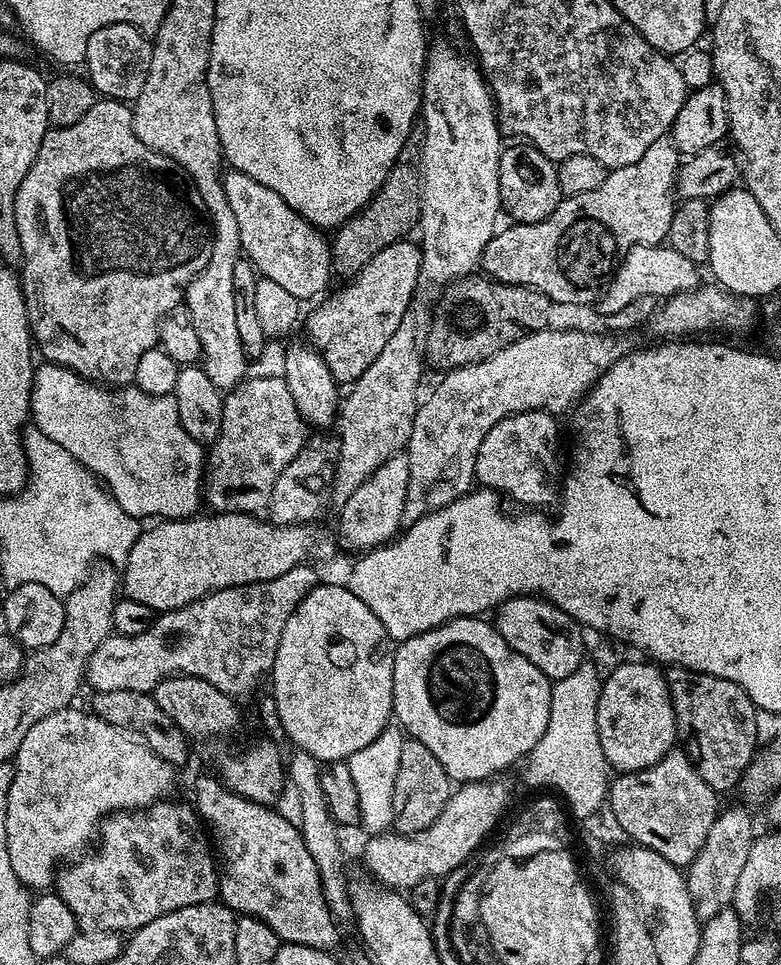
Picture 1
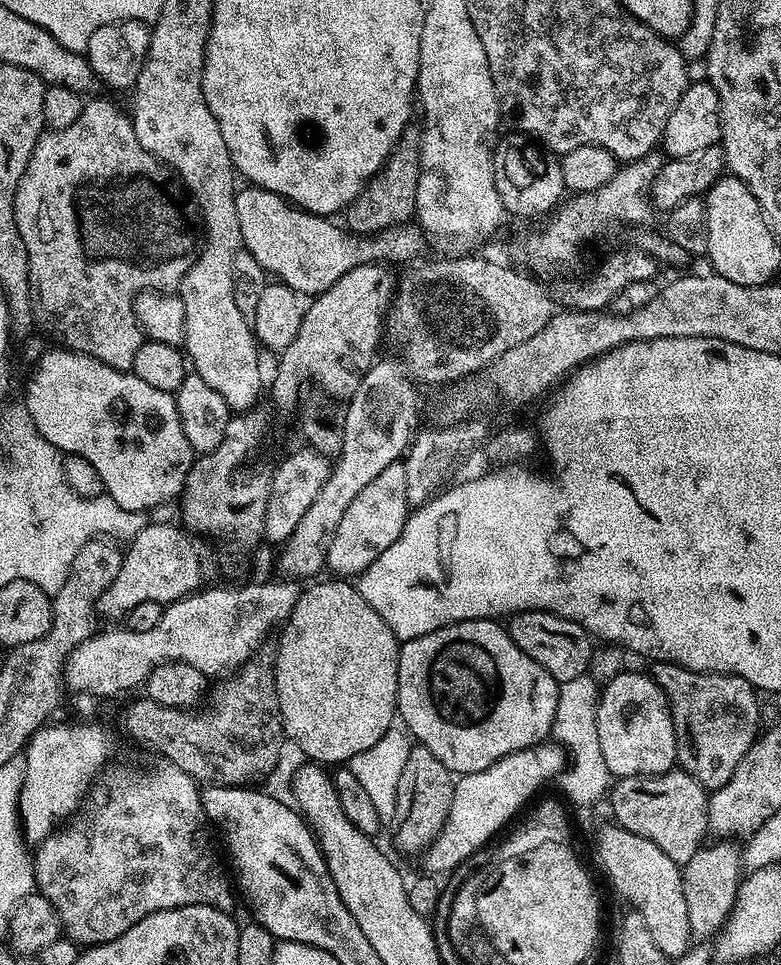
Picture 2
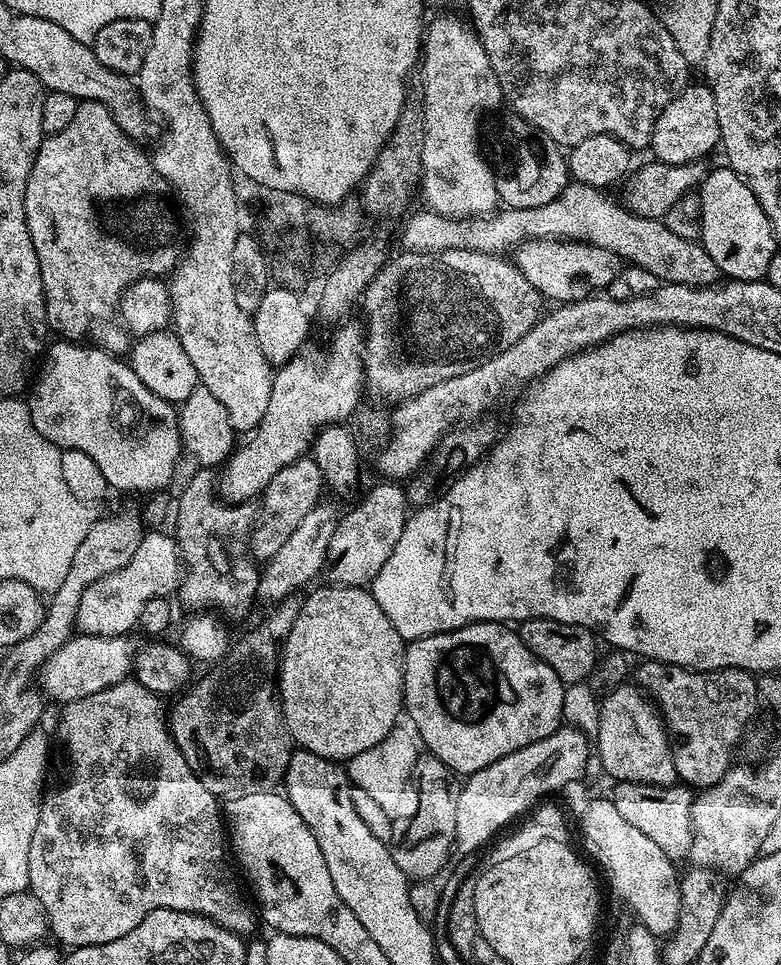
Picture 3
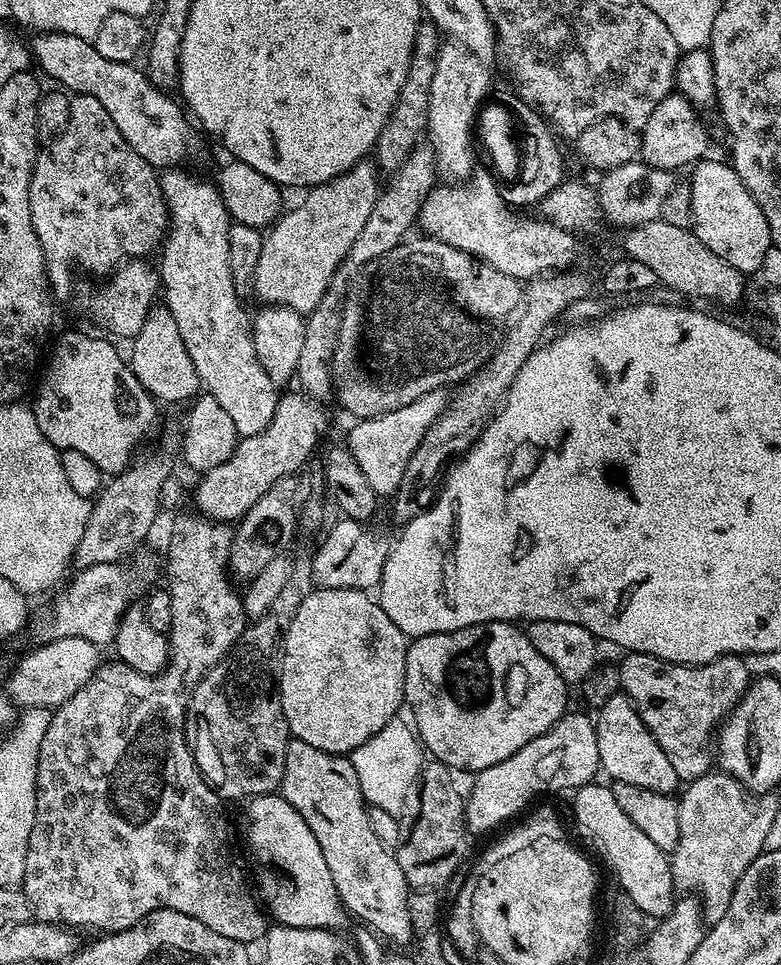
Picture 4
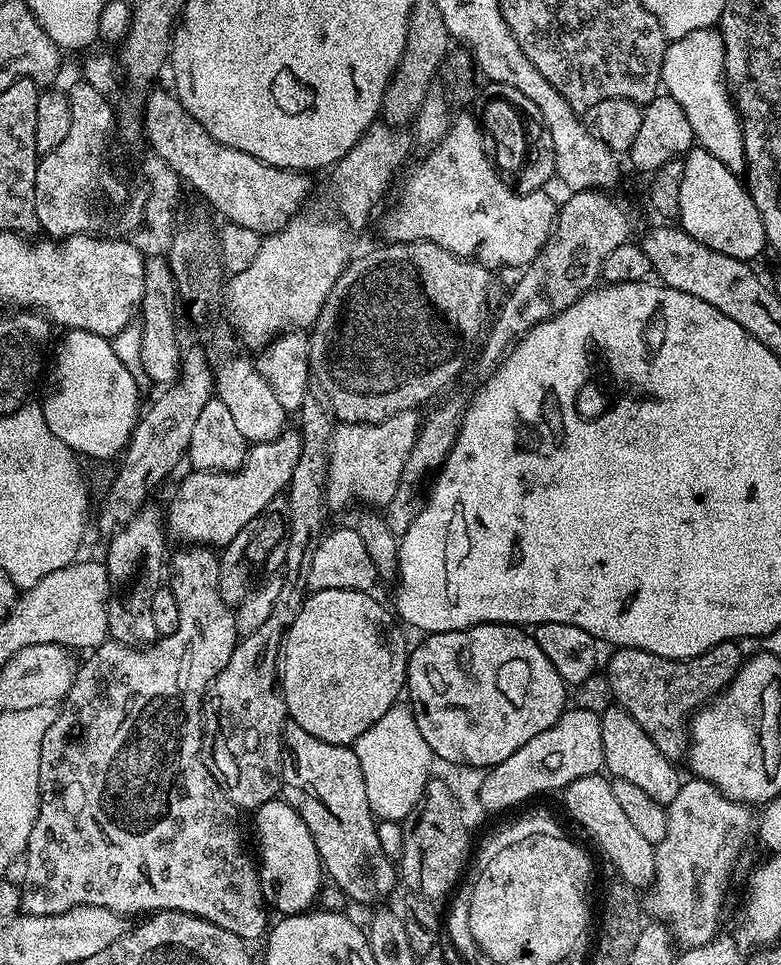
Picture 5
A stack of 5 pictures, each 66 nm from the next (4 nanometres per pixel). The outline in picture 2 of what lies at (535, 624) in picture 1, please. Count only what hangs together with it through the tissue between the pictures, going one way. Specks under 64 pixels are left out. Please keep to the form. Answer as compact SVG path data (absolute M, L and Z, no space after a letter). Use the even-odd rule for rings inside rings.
M517 612L507 621L506 627L514 646L518 646L522 654L534 658L534 662L560 684L587 673L594 640L585 628L578 626L578 622L570 622L570 618L562 618L553 612Z

